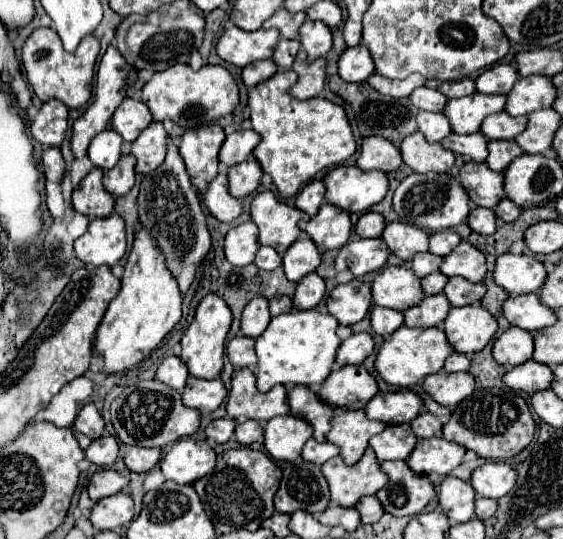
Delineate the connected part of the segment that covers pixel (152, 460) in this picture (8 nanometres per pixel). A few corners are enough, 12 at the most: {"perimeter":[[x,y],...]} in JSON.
{"perimeter":[[131,446],[123,460],[131,472],[149,472],[161,450]]}

